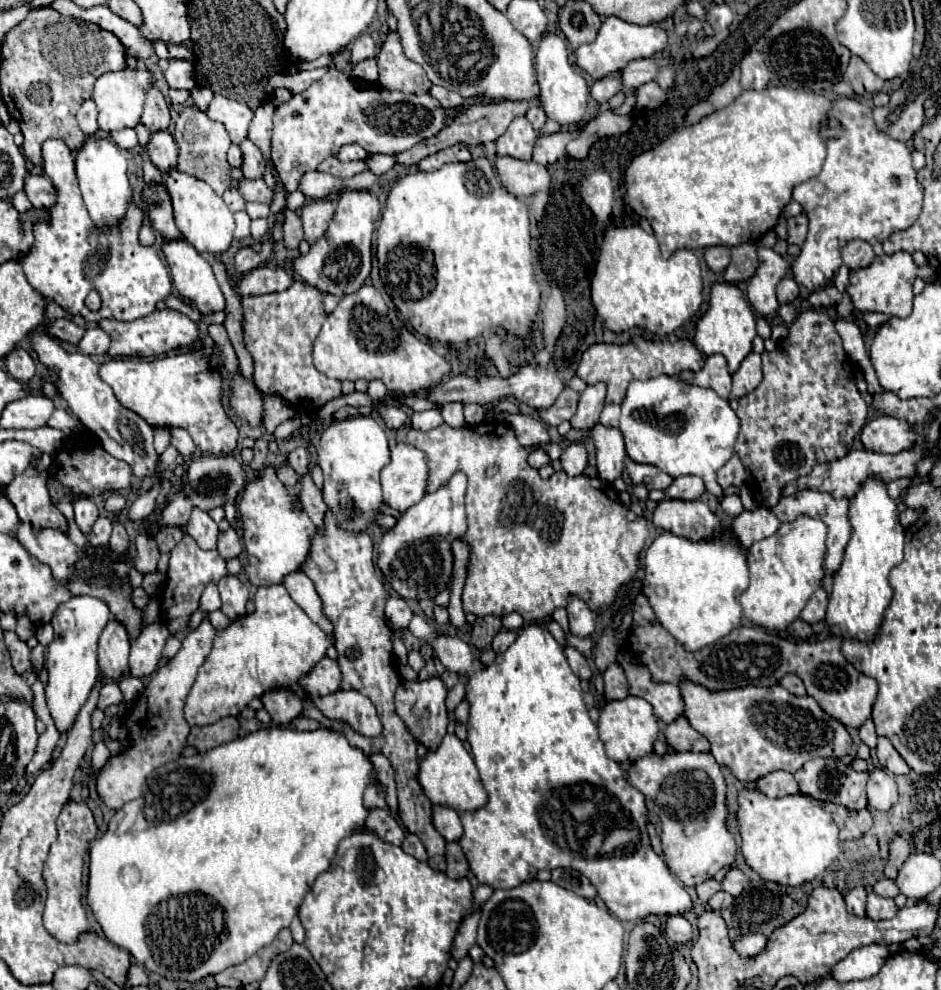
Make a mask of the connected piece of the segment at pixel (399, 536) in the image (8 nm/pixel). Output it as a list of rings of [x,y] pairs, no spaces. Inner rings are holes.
[[[462,472],[454,474],[448,484],[440,490],[426,494],[420,502],[408,508],[396,522],[394,528],[384,532],[378,546],[378,568],[382,570],[386,582],[402,598],[434,598],[440,590],[446,588],[448,576],[452,572],[452,542],[460,538],[466,530],[466,512],[464,512],[464,494],[466,494],[466,476]]]

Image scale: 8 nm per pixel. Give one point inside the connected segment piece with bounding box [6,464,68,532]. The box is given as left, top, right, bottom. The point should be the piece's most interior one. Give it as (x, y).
(28, 492)

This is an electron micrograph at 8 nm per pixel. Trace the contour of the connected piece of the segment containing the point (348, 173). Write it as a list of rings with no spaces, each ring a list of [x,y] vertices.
[[[326,158],[326,160],[318,166],[320,172],[328,172],[328,174],[332,174],[332,176],[336,176],[336,178],[342,178],[342,180],[352,178],[352,176],[358,174],[358,172],[364,172],[366,168],[368,168],[368,166],[366,166],[366,160],[340,162],[338,158]]]

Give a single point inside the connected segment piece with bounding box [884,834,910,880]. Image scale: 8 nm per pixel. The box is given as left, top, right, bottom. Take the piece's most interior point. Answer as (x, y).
(899, 849)

